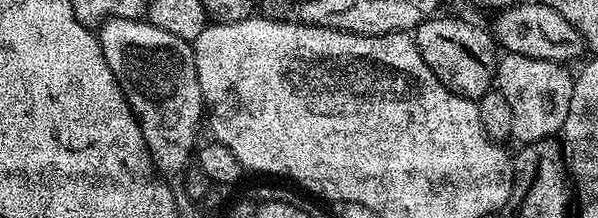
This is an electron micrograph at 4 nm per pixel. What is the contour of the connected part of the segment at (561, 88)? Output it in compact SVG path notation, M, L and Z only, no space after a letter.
M505 53L496 63L495 85L510 104L512 138L520 144L537 142L559 135L564 129L566 112L570 112L573 75L559 62L538 60L530 56Z

